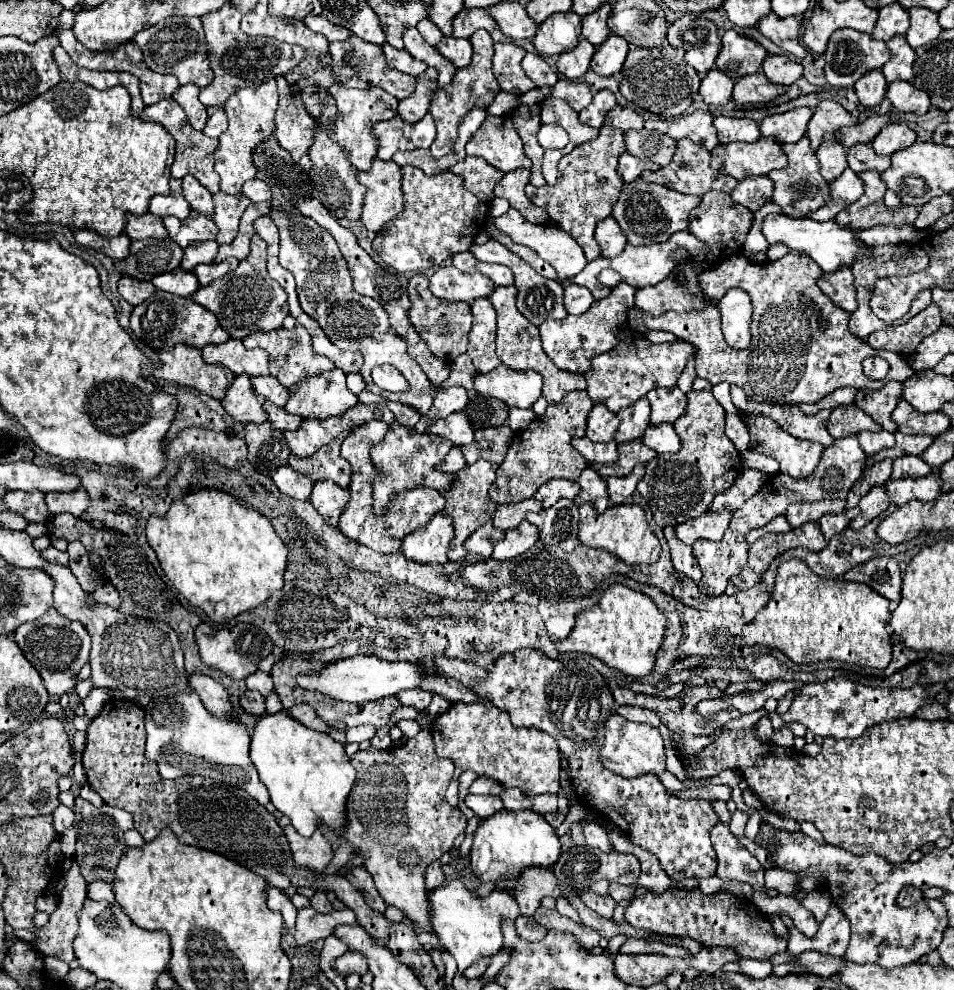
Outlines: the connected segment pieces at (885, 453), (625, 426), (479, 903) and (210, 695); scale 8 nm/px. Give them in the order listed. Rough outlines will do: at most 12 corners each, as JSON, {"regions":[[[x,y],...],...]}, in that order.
{"regions":[[[895,431],[897,443],[877,455],[865,465],[885,457],[921,455],[933,443],[931,435],[905,435]],[[647,399],[619,411],[615,443],[641,439],[649,427]],[[459,879],[429,893],[431,925],[459,973],[503,949],[509,891]],[[201,673],[189,679],[191,691],[217,717],[231,709],[229,693],[219,681]]]}

